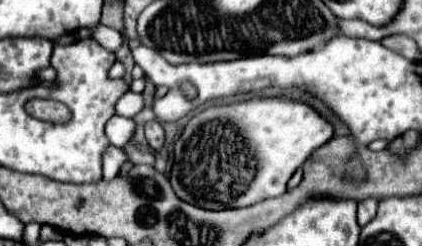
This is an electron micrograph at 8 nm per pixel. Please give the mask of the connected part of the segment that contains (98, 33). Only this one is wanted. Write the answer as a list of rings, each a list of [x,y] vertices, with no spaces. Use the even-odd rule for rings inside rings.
[[[98,24],[93,29],[92,38],[109,51],[115,52],[122,45],[122,37],[117,30],[102,24]]]

